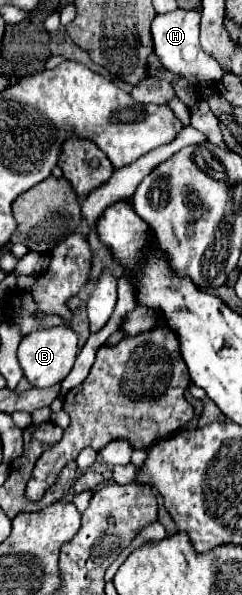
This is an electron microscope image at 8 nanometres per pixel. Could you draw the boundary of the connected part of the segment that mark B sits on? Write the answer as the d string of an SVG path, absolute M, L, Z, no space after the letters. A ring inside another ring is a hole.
M59 325L59 327L51 327L51 329L41 329L35 331L31 335L27 335L21 343L19 343L19 351L17 351L17 359L19 365L23 369L23 375L27 377L27 381L33 387L53 387L57 383L61 383L69 371L75 365L79 347L77 347L77 335L73 333L71 327L67 325Z

